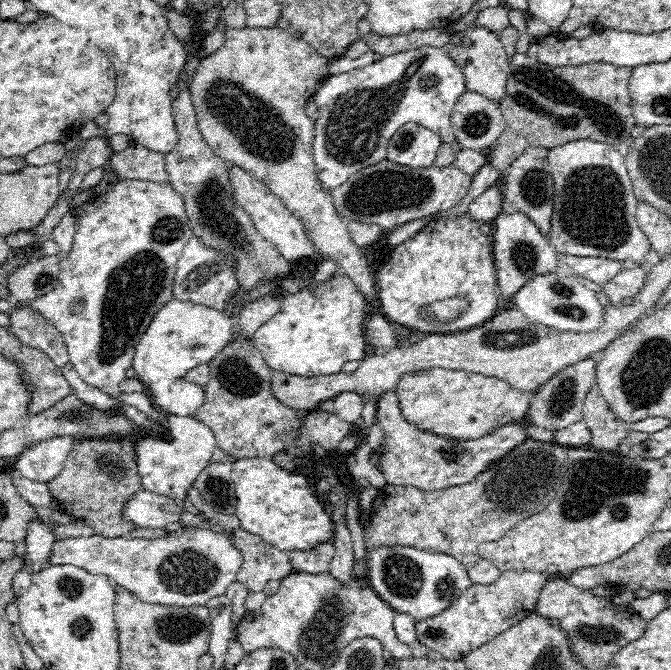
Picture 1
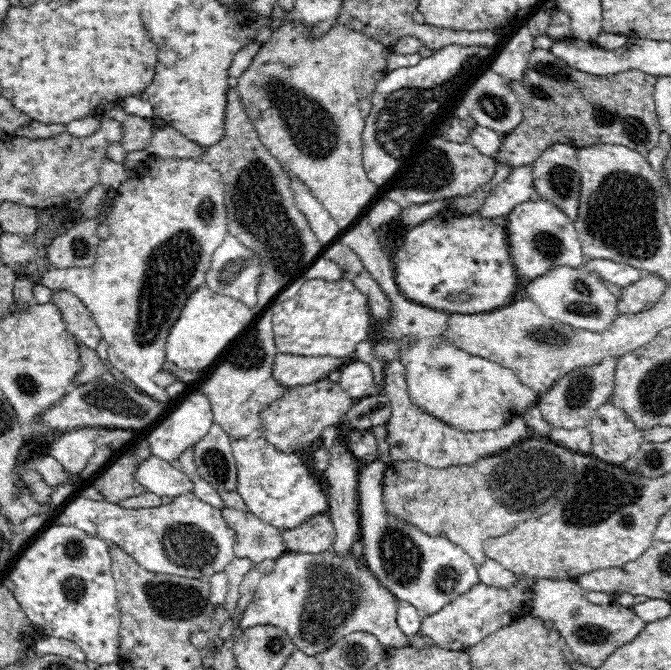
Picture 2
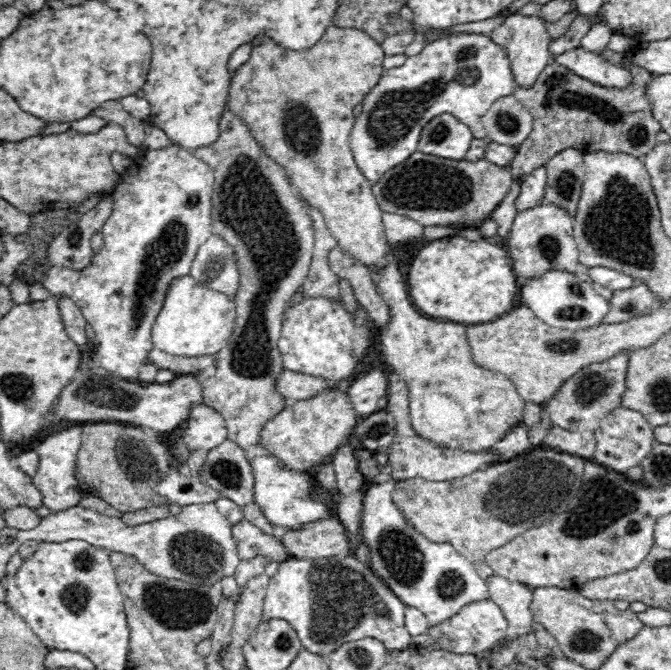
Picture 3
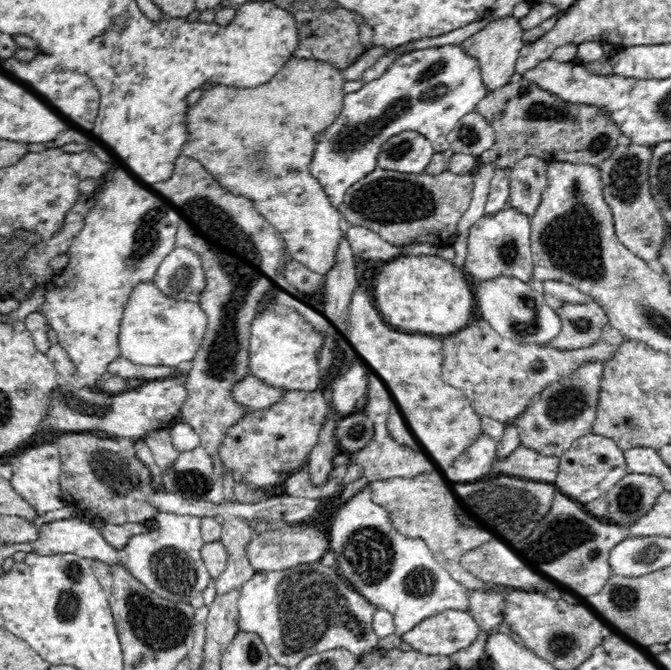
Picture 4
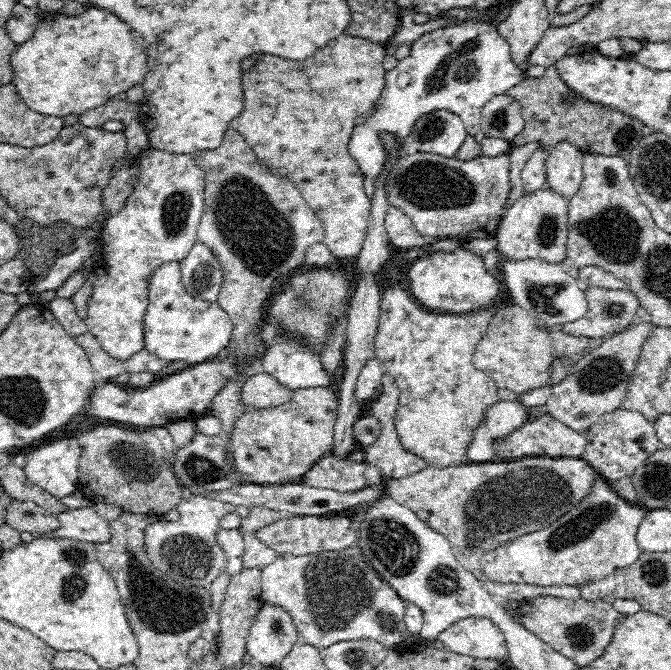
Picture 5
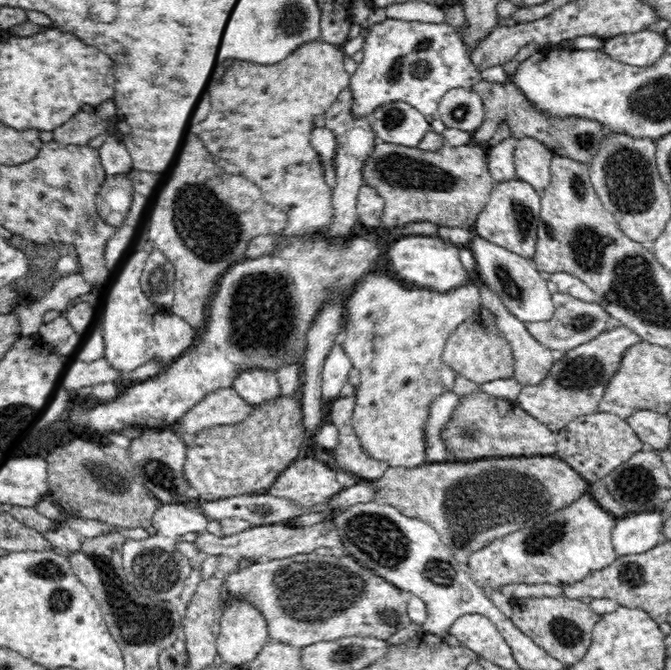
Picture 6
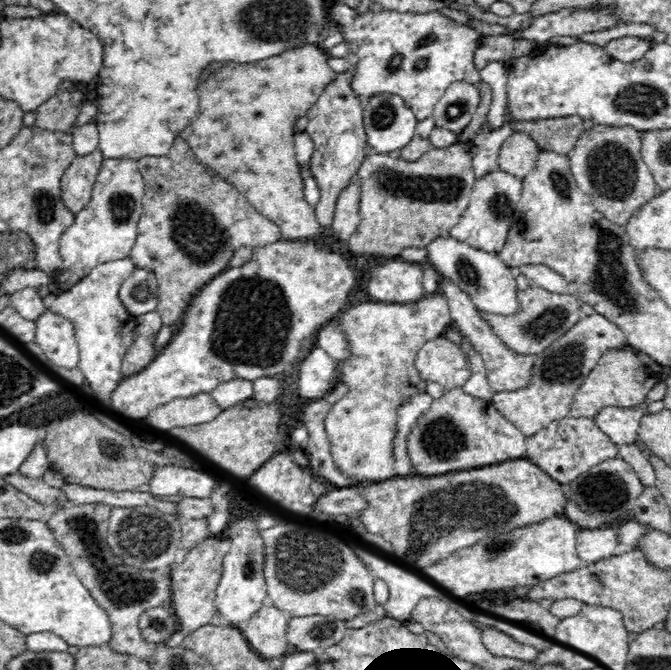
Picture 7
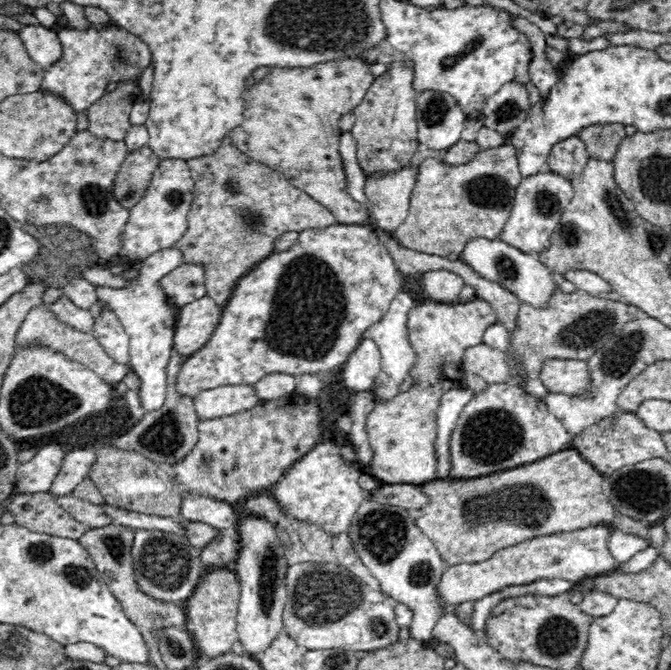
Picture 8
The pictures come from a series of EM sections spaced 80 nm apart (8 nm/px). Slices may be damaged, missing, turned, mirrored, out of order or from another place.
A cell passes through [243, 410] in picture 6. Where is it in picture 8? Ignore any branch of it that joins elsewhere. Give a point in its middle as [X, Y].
[220, 402]

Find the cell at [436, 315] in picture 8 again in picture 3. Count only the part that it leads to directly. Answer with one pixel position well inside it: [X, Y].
[299, 104]

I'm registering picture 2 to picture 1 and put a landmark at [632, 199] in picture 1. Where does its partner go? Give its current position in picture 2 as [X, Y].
[666, 205]

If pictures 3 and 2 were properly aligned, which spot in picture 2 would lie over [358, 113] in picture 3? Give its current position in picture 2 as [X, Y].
[368, 116]

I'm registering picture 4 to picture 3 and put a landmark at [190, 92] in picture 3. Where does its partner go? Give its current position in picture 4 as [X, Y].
[141, 133]

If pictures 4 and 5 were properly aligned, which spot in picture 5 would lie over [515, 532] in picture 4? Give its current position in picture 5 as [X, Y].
[552, 509]

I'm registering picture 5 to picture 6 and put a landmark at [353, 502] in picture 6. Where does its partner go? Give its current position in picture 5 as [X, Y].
[376, 501]

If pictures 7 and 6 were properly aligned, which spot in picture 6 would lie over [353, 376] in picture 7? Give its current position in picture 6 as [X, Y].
[370, 366]

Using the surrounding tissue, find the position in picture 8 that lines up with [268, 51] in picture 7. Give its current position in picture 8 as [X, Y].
[315, 53]

